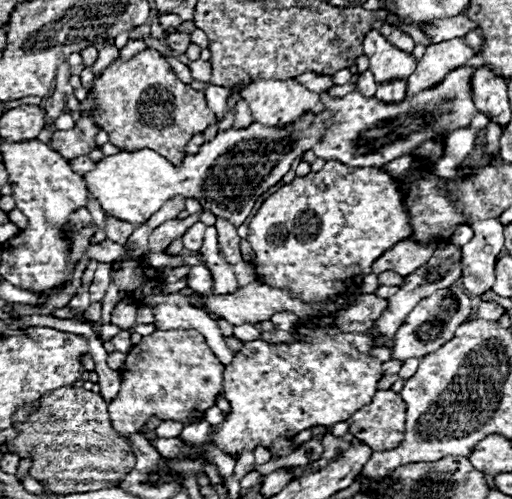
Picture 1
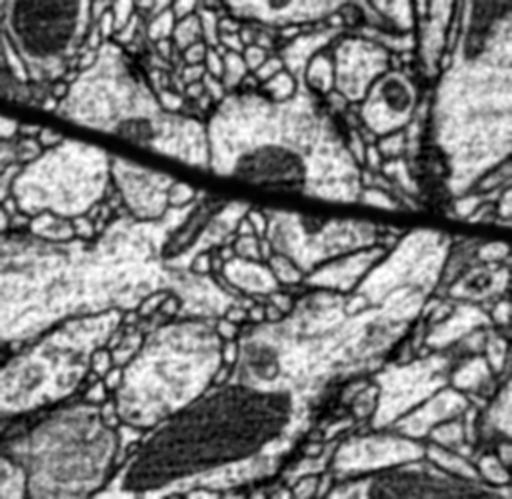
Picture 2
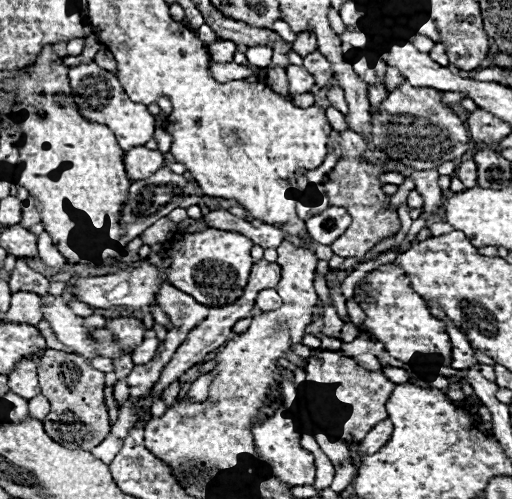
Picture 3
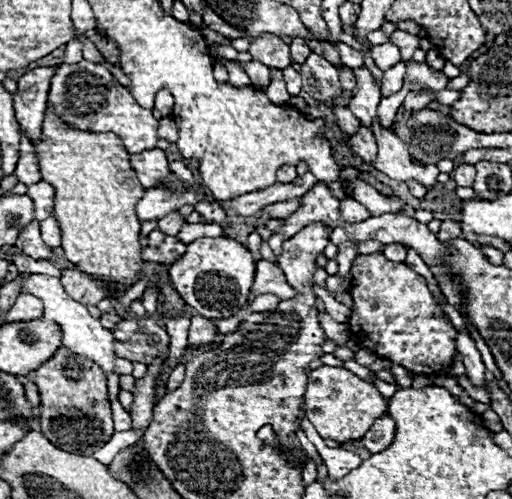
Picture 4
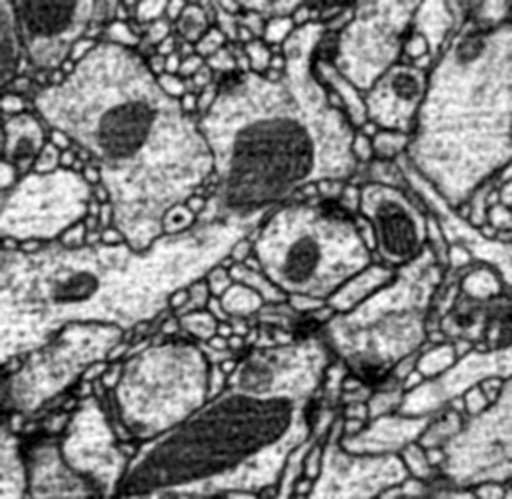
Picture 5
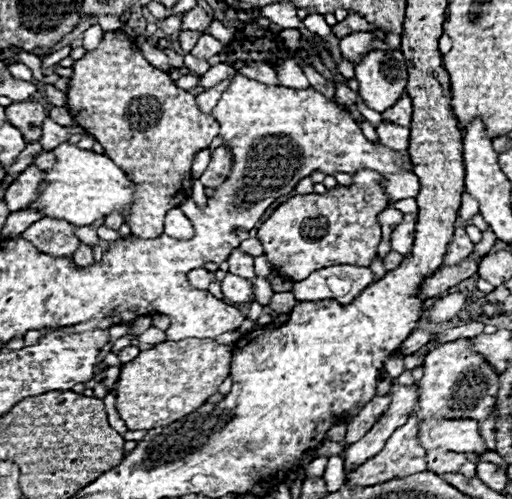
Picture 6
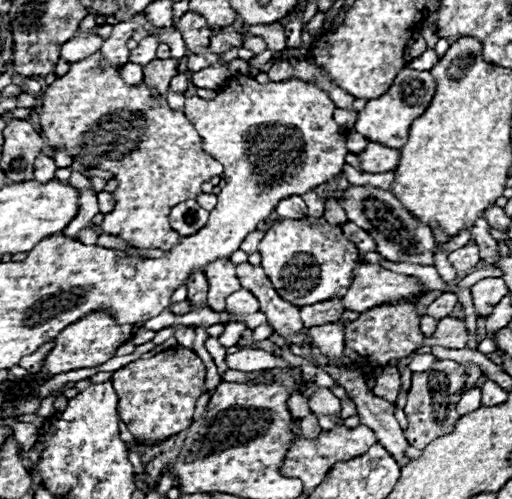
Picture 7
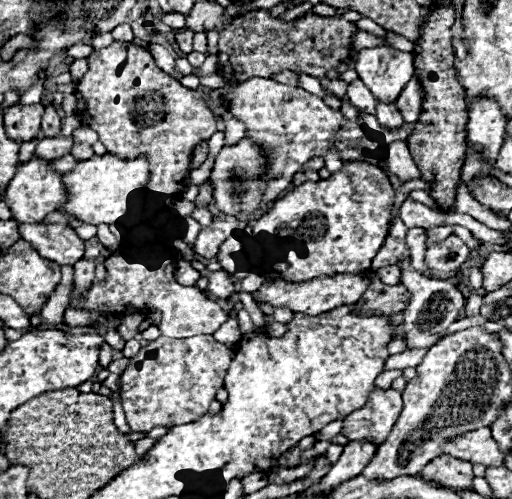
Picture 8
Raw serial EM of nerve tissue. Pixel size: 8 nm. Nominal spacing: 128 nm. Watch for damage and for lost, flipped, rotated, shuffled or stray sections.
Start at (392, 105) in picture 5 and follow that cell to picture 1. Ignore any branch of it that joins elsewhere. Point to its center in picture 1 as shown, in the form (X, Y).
(387, 64)

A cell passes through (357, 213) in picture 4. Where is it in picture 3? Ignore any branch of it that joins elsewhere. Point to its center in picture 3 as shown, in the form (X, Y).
(332, 222)

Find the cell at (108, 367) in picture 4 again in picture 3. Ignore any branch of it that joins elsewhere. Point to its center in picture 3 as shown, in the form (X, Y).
(68, 329)

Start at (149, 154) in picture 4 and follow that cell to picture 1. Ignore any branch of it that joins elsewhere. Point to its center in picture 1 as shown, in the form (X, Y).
(439, 59)

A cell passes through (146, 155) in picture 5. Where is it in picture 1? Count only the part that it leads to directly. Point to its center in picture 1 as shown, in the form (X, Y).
(140, 102)

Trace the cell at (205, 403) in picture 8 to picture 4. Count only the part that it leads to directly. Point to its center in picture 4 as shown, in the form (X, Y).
(340, 407)

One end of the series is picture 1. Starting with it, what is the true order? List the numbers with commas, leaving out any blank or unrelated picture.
1, 8, 6, 2, 5, 7, 3, 4

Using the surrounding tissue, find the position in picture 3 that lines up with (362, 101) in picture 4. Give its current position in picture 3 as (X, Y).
(366, 100)

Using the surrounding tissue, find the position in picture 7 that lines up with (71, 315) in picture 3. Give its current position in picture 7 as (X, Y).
(443, 314)

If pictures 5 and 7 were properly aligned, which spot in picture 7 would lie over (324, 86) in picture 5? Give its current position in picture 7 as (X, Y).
(320, 90)

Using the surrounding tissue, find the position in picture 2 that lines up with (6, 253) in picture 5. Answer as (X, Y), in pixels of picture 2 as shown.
(9, 238)

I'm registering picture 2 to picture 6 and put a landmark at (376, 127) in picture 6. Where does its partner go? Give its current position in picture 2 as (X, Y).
(373, 146)

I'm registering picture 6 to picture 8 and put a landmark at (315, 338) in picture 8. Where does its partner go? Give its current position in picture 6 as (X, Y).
(318, 331)

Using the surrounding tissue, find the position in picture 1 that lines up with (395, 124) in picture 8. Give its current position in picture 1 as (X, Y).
(396, 122)

